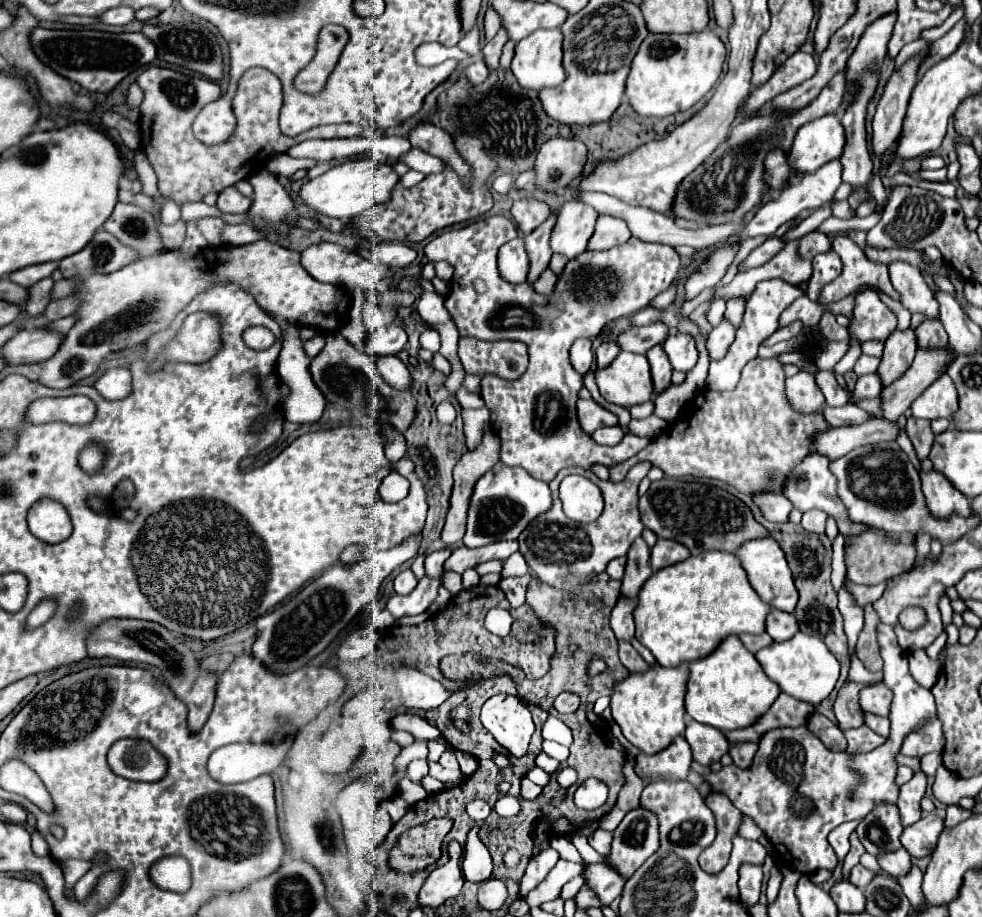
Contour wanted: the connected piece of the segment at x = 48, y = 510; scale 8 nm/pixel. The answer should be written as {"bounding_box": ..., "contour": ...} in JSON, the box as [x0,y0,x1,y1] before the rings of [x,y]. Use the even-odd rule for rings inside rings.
{"bounding_box":[27,499,73,543],"contour":[[[39,499],[29,509],[27,523],[29,523],[29,531],[37,539],[47,543],[61,543],[73,531],[67,509],[63,509],[63,505],[59,505],[53,499]]]}

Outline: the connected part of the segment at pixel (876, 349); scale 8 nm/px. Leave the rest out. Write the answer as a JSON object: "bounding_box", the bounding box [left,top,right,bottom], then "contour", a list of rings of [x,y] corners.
{"bounding_box":[861,340,884,358],"contour":[[[870,340],[861,344],[862,353],[881,358],[884,349],[884,343],[878,340]]]}

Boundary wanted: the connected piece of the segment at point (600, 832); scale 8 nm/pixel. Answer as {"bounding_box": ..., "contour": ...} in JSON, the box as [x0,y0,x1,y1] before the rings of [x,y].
{"bounding_box":[589,829,611,855],"contour":[[[595,829],[593,835],[589,837],[589,845],[601,853],[601,855],[607,855],[609,847],[611,847],[611,833],[605,831],[605,829]]]}

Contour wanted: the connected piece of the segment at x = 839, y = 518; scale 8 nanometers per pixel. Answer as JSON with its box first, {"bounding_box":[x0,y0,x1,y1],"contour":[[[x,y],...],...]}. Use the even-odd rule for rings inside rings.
{"bounding_box":[783,455,867,539],"contour":[[[807,455],[795,469],[791,469],[791,477],[787,477],[787,485],[783,485],[783,495],[793,503],[795,509],[799,511],[811,511],[811,509],[821,509],[827,515],[833,515],[835,521],[839,523],[839,531],[845,535],[845,539],[853,537],[853,535],[861,535],[867,527],[853,523],[843,507],[843,503],[837,497],[835,491],[835,477],[829,471],[829,459],[821,457],[821,455]]]}

